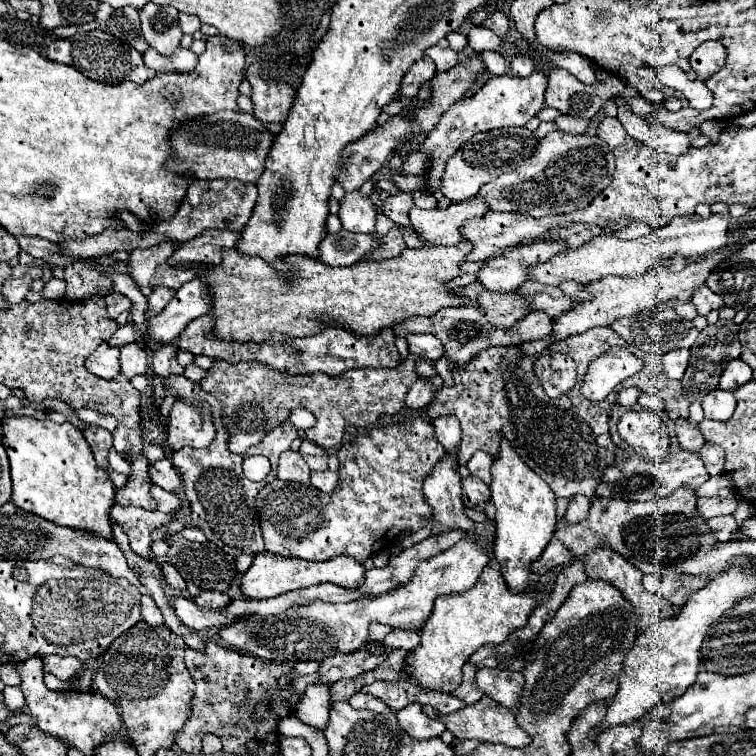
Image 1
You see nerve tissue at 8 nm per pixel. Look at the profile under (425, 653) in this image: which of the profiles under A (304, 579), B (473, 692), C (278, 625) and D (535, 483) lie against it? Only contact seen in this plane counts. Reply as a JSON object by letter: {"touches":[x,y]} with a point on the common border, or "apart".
{"A":"apart","B":{"touches":[462,677]},"C":{"touches":[452,594]},"D":{"touches":[506,583]}}

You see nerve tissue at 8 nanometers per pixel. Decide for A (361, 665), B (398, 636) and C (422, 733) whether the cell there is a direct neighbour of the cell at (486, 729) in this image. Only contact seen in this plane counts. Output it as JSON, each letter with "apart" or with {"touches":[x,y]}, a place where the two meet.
{"A":"apart","B":"apart","C":{"touches":[433,718]}}

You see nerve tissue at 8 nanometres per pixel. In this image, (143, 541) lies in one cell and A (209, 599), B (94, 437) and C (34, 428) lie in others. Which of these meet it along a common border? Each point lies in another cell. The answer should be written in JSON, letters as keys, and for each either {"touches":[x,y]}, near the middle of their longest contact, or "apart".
{"A":"apart","B":"apart","C":{"touches":[109,513]}}

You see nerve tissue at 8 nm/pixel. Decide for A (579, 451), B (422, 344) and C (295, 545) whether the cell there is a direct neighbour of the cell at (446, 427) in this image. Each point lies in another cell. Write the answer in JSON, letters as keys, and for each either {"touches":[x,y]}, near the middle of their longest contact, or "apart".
{"A":{"touches":[457,422]},"B":"apart","C":{"touches":[436,439]}}

